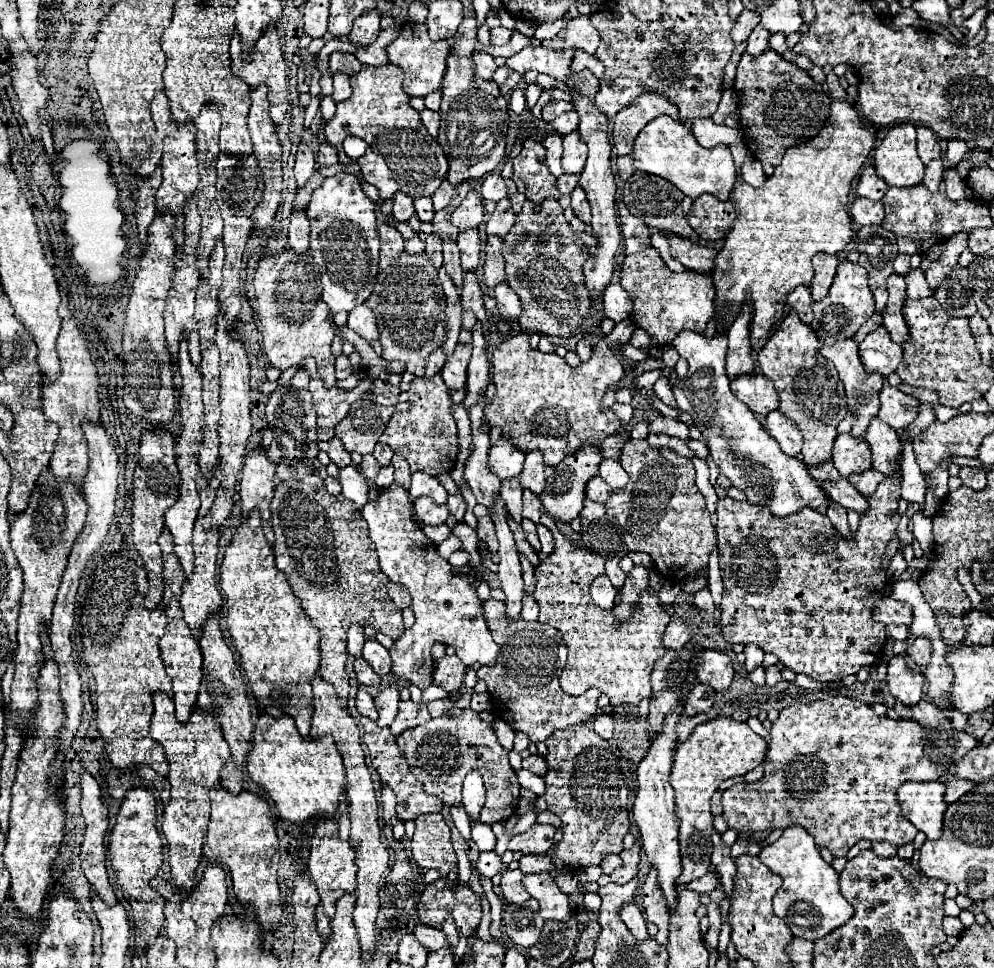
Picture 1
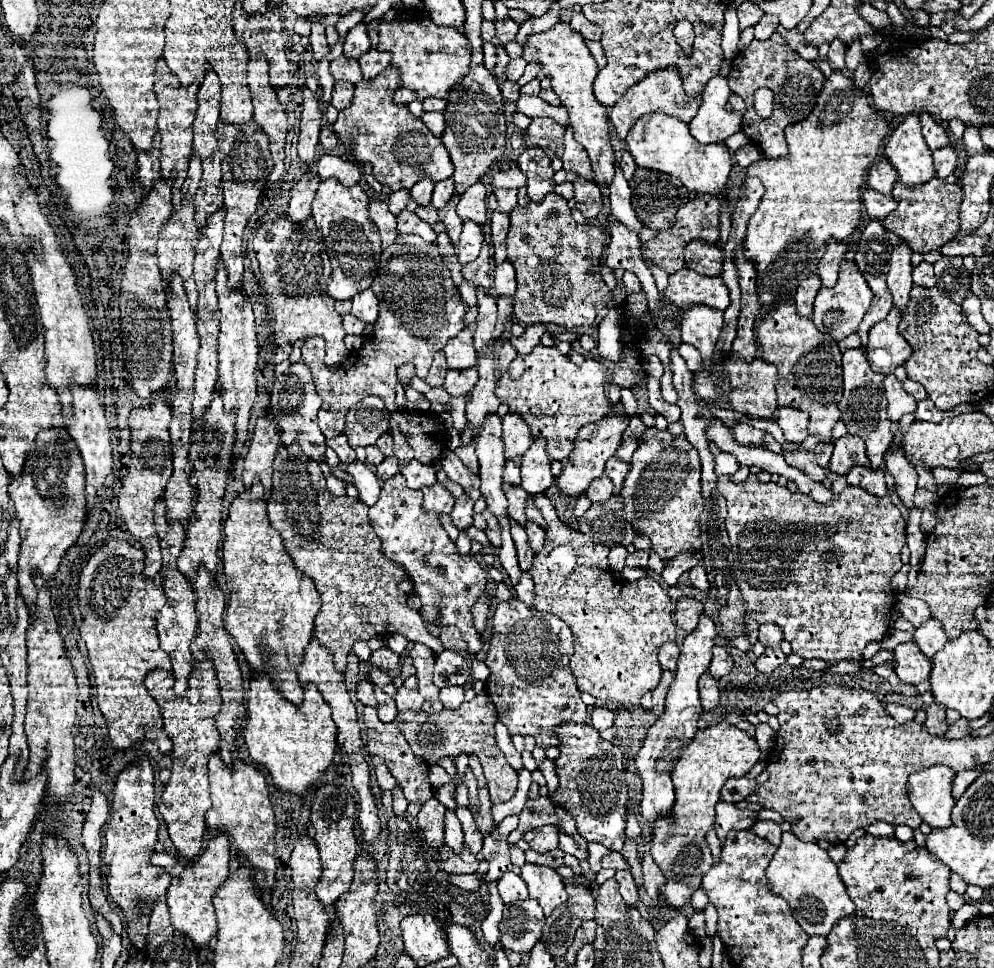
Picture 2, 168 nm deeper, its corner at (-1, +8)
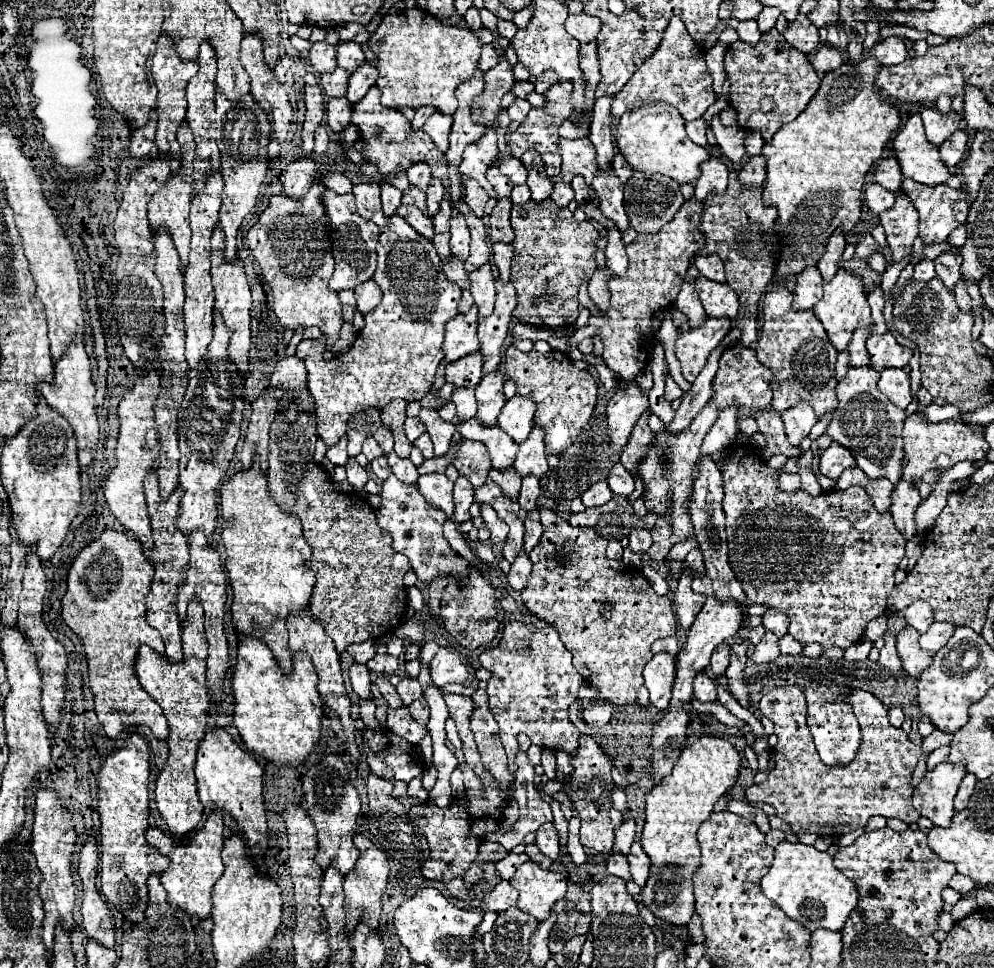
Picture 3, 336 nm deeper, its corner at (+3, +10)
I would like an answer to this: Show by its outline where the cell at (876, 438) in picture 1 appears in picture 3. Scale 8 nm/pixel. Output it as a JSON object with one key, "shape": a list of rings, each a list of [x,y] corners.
{"shape":[[[898,480],[896,488],[892,490],[892,518],[898,526],[898,530],[904,534],[906,540],[910,540],[916,532],[916,524],[914,524],[914,510],[920,504],[920,496],[918,496],[918,488],[906,480]]]}

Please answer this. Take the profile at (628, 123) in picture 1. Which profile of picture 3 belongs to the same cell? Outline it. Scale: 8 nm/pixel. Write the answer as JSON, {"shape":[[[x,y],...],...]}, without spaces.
{"shape":[[[674,16],[668,28],[664,30],[658,50],[636,70],[636,74],[632,74],[630,82],[626,82],[626,86],[614,96],[612,116],[620,118],[622,114],[642,104],[666,102],[678,108],[682,118],[688,122],[688,120],[700,118],[708,110],[708,106],[714,104],[714,100],[716,100],[716,94],[712,90],[712,78],[706,70],[704,50],[694,44],[684,22],[678,16]]]}

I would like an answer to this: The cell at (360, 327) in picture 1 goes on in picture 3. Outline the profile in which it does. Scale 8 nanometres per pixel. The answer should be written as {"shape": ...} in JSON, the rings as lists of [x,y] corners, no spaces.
{"shape":[[[368,280],[368,282],[360,284],[360,286],[356,286],[354,294],[356,294],[356,308],[362,314],[372,312],[378,306],[380,298],[382,298],[382,292],[380,292],[380,288],[378,288],[378,284],[374,280]]]}

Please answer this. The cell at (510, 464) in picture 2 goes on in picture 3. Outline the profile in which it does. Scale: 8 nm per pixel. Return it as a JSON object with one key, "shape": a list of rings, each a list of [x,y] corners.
{"shape":[[[466,420],[466,422],[458,424],[458,430],[464,438],[472,440],[472,436],[476,436],[476,440],[486,444],[490,458],[492,458],[492,468],[508,470],[514,464],[514,458],[518,454],[518,446],[498,426],[494,426],[494,430],[486,430],[484,426],[478,426],[478,422]]]}

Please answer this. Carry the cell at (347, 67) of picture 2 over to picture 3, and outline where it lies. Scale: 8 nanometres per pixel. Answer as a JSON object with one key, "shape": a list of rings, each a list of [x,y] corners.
{"shape":[[[336,68],[332,74],[322,74],[322,86],[328,96],[344,96],[348,90],[350,74],[346,70]]]}

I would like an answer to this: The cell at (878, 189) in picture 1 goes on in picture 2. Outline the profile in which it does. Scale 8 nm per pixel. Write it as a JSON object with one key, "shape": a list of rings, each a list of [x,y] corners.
{"shape":[[[880,160],[878,164],[874,164],[868,172],[868,186],[878,190],[878,192],[884,192],[884,194],[890,194],[894,184],[898,180],[898,172],[894,170],[894,166],[888,164],[888,160]]]}

